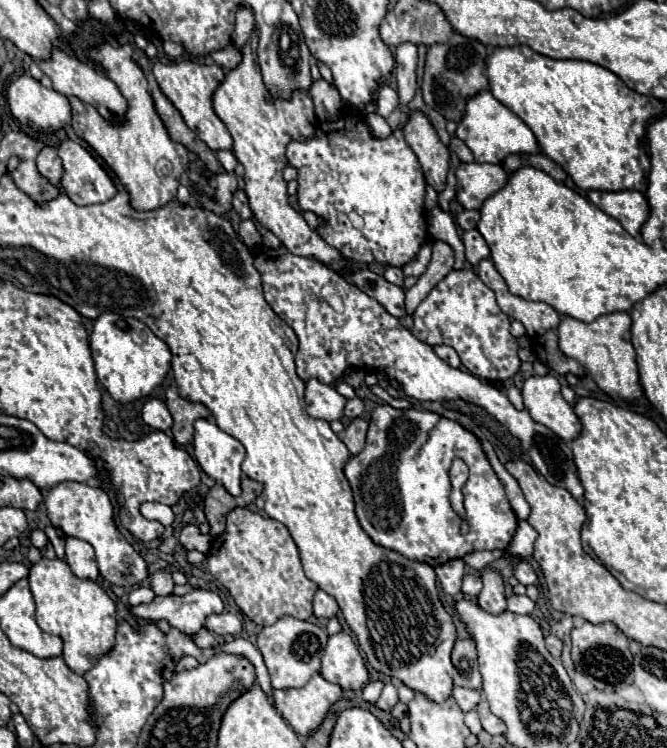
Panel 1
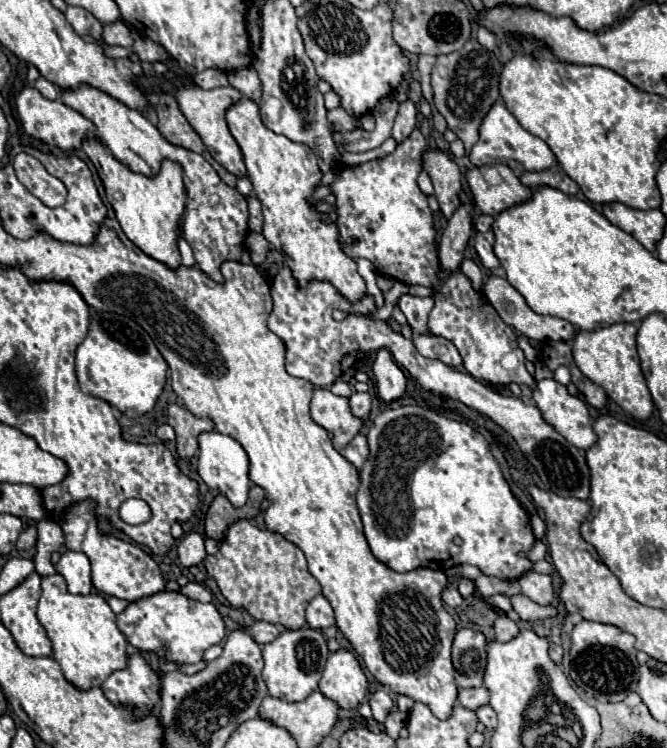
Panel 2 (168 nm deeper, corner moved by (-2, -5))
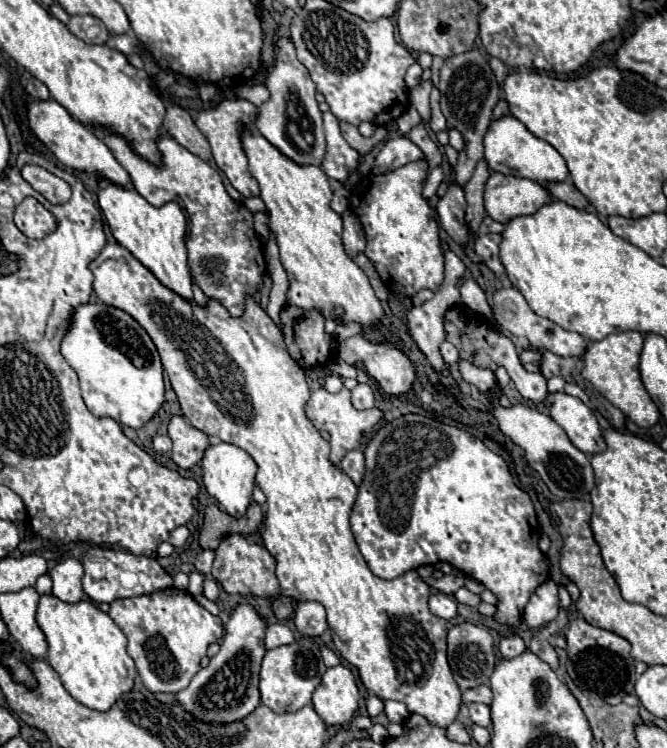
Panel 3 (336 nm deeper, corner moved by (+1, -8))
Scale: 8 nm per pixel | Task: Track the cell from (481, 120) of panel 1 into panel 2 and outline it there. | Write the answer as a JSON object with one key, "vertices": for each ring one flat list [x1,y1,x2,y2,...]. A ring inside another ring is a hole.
{"vertices":[[496,100,488,114,484,116,480,124,480,138,474,144,470,152,470,162,474,166,484,166,484,164,508,164,514,172,520,170,546,170,552,168,556,162,556,156,548,148,548,144,536,136,532,136,528,130,524,130,518,120,508,112,502,100]]}

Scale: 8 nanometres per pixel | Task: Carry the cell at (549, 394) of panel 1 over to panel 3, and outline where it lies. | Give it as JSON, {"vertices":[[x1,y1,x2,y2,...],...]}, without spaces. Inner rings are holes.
{"vertices":[[549,393,545,405,549,405,551,417,565,429,577,449,589,455,607,449,595,413,583,401,567,393]]}

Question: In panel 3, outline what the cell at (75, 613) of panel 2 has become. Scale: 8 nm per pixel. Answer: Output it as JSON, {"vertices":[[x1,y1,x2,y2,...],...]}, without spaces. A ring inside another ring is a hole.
{"vertices":[[43,595,37,623,49,643,47,661,59,673,63,687,73,699,95,711,109,711,121,695,133,689,137,669,127,653,127,637,95,603,79,601,73,605,53,595]]}

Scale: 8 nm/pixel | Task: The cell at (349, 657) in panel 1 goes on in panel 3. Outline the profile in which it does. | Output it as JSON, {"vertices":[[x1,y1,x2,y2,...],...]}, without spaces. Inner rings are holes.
{"vertices":[[345,665,325,671,321,685,313,693,313,709,325,725,351,721,359,703,359,689,353,673]]}

